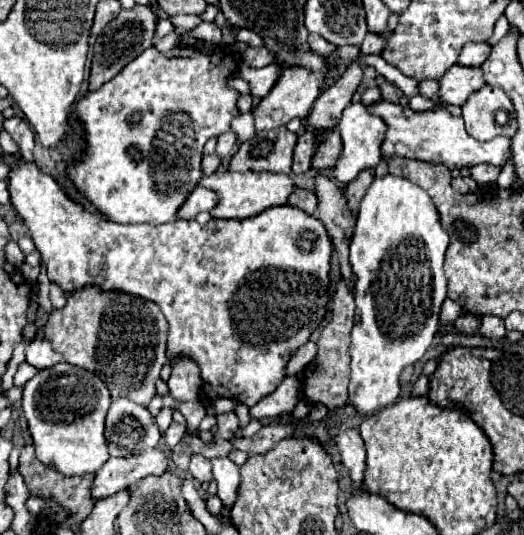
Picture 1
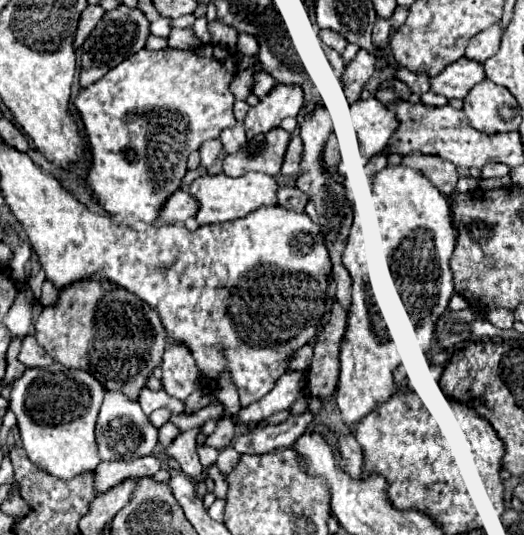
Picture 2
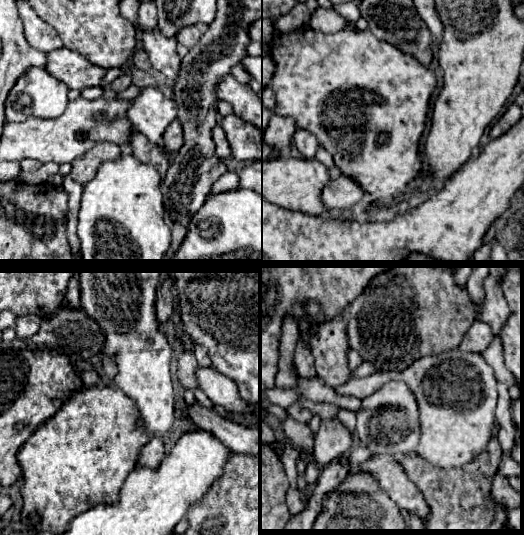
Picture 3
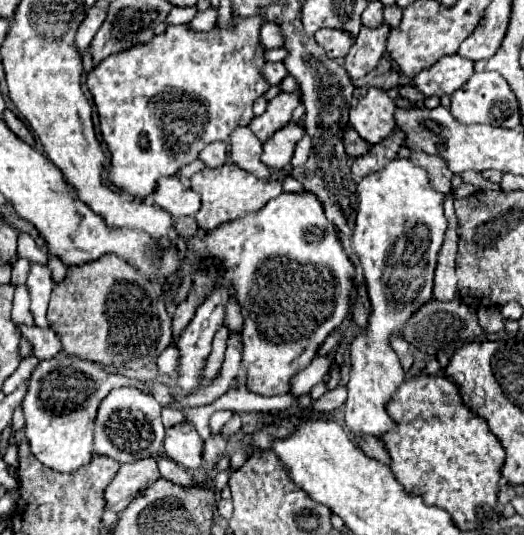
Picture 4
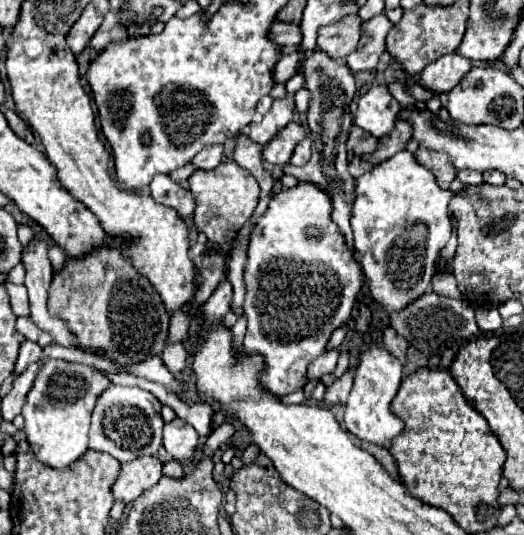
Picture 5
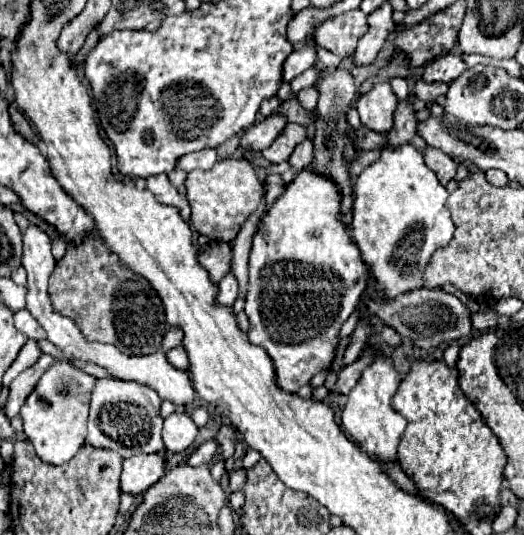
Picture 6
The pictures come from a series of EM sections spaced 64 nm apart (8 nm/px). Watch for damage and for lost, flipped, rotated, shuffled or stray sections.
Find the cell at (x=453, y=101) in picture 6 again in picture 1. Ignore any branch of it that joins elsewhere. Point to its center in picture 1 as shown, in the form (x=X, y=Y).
(x=487, y=113)

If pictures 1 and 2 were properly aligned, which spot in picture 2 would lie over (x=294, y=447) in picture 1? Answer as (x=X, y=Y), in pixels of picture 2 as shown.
(x=287, y=450)

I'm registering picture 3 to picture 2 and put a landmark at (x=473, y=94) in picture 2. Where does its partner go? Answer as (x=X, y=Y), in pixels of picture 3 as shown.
(x=54, y=88)

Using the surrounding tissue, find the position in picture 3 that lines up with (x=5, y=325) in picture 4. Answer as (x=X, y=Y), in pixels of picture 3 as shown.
(x=514, y=318)

